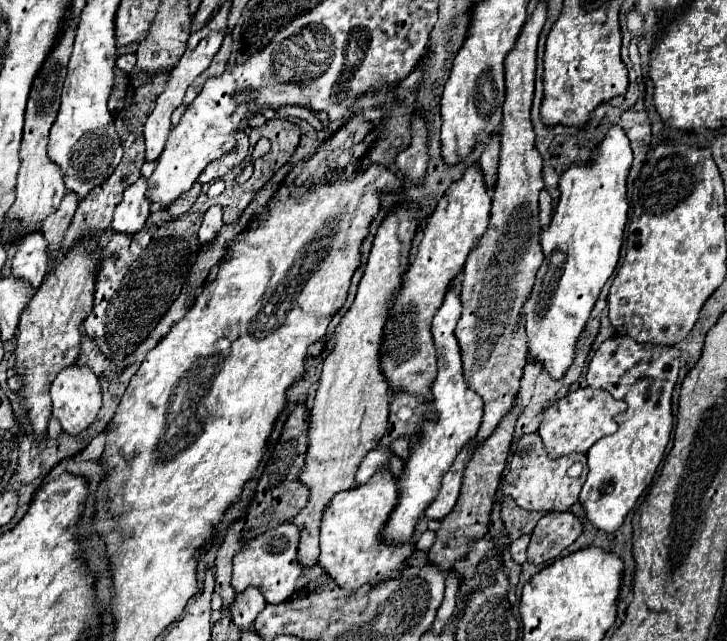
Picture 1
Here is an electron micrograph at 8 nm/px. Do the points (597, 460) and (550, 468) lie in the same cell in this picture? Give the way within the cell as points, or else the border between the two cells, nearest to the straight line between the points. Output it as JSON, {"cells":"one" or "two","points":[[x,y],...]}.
{"cells":"two","points":[[578,502],[578,497],[582,485],[586,482],[589,473],[589,470],[587,470],[587,454]]}

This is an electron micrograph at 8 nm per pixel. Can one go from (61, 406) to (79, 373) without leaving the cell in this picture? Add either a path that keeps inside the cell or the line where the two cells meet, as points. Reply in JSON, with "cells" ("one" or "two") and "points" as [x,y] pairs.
{"cells":"one","points":[[66,389]]}

